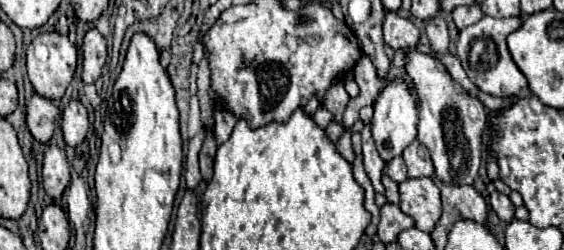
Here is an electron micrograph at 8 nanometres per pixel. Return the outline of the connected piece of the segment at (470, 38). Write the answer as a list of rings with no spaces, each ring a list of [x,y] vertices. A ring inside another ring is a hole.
[[[484,16],[480,22],[464,28],[460,32],[460,38],[456,42],[458,48],[458,58],[462,62],[462,68],[466,70],[468,78],[476,84],[476,88],[480,88],[482,92],[490,94],[490,96],[518,96],[526,86],[526,76],[518,70],[516,62],[510,56],[510,50],[506,46],[506,38],[508,34],[512,34],[514,30],[518,30],[522,26],[522,18],[518,16],[510,16],[510,18],[492,18],[492,16]],[[492,42],[494,42],[494,50],[496,50],[496,64],[492,66]]]

